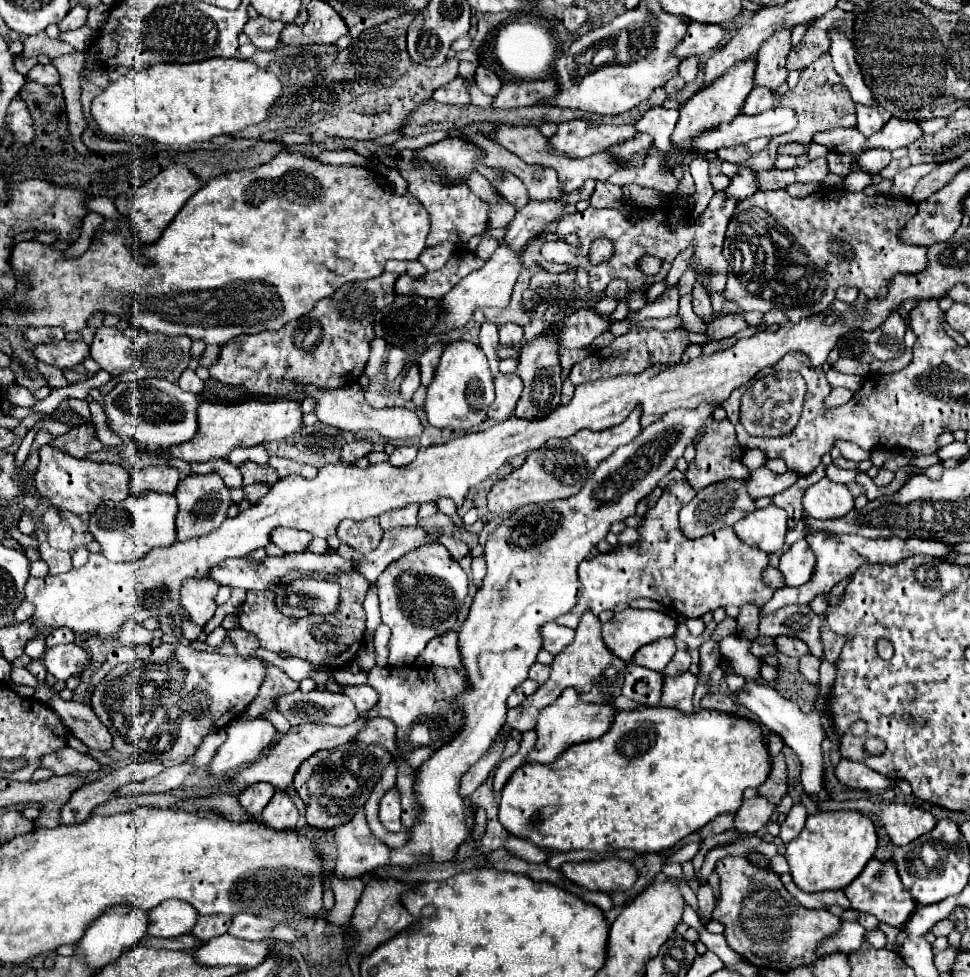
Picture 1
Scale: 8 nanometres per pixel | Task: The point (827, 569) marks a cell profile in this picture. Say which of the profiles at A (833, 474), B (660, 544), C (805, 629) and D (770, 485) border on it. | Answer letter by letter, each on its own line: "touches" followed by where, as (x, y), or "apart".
A: apart
B: touches (769, 599)
C: touches (783, 606)
D: apart

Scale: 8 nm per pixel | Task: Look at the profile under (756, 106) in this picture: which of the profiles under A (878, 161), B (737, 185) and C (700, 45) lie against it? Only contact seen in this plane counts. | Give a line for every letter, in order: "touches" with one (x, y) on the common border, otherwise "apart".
A: apart
B: apart
C: apart

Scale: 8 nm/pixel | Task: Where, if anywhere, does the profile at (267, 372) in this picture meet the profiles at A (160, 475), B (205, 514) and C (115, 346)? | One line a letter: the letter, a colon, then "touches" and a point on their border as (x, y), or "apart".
A: apart
B: apart
C: apart

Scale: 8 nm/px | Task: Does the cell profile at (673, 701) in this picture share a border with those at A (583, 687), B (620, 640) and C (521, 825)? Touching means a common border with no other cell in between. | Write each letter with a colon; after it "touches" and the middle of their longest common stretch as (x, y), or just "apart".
A: apart
B: apart
C: touches (676, 709)

